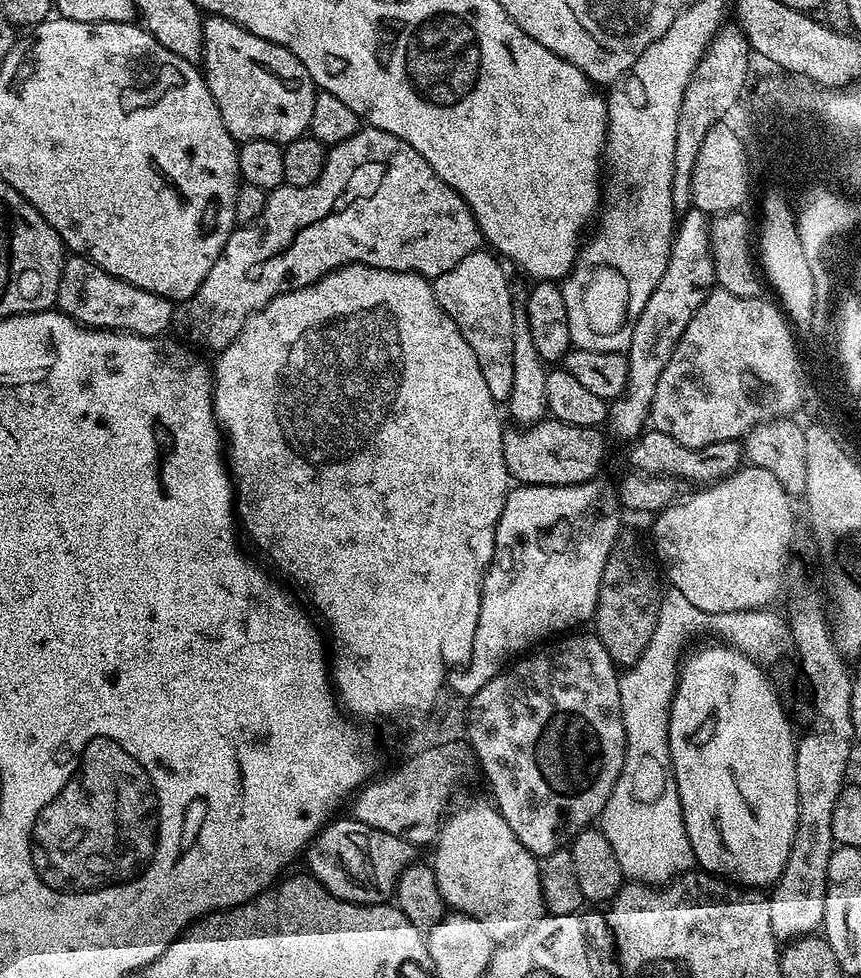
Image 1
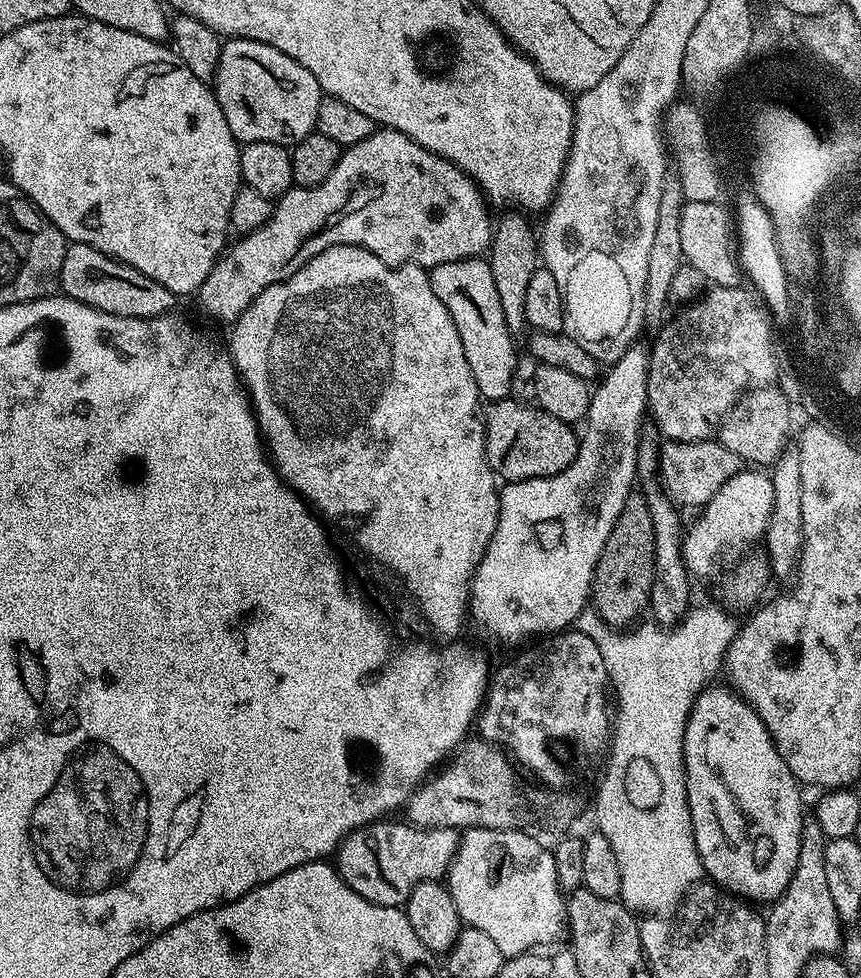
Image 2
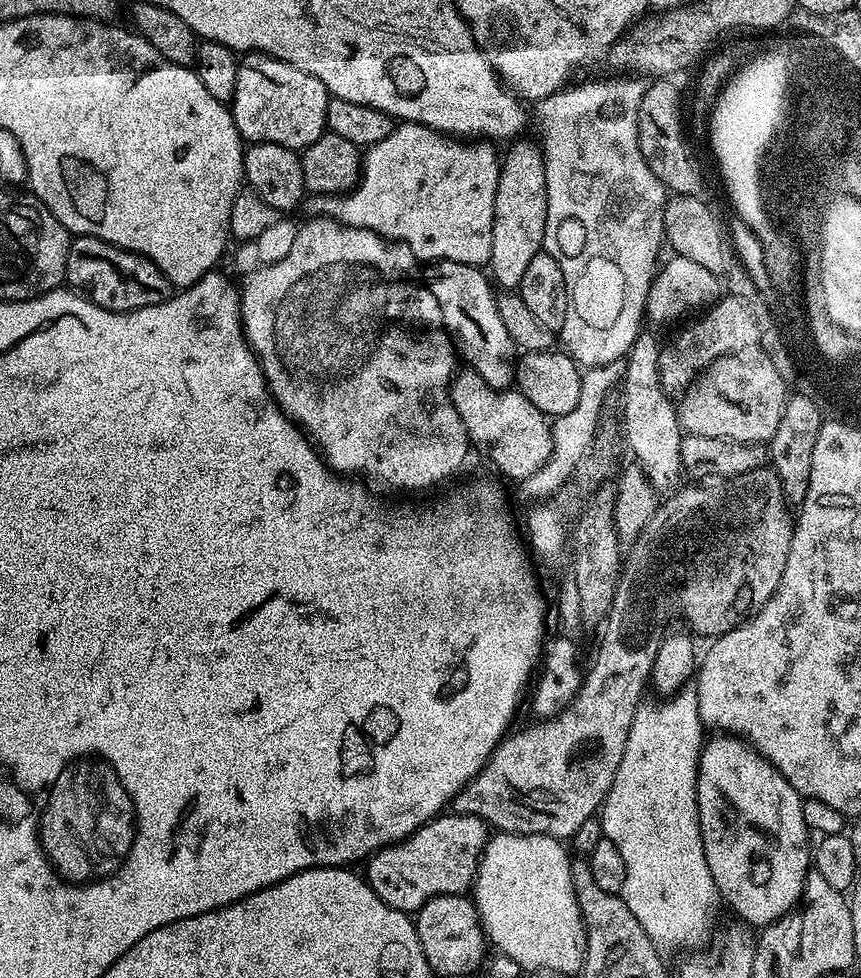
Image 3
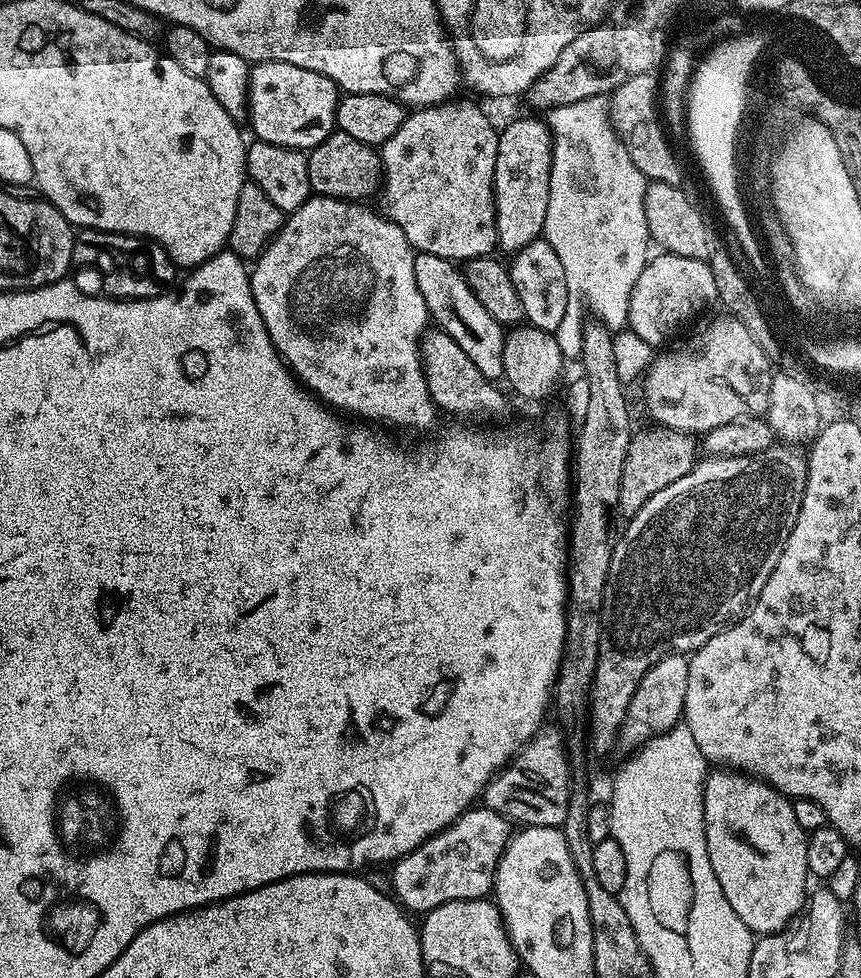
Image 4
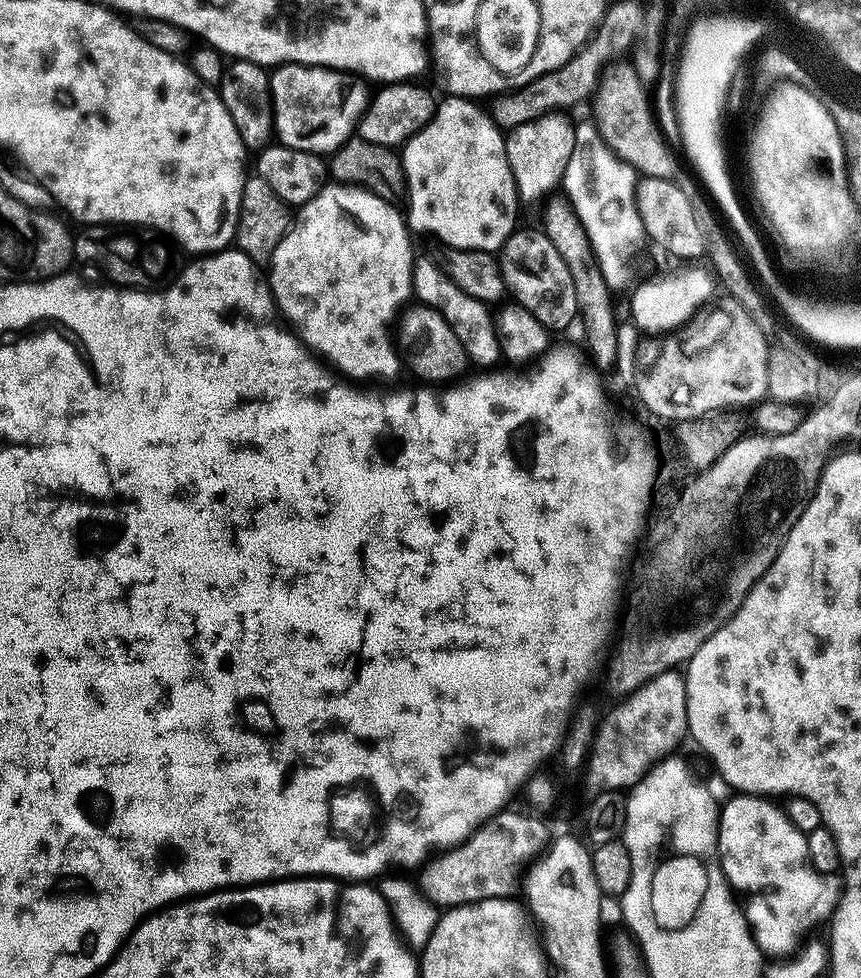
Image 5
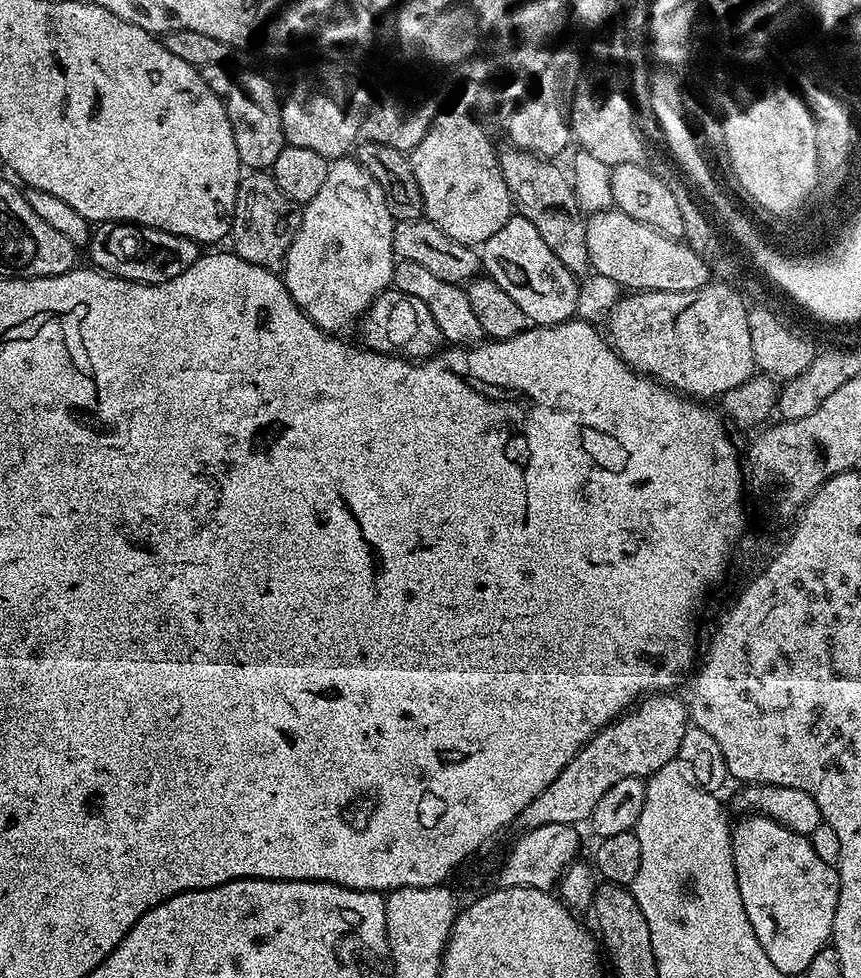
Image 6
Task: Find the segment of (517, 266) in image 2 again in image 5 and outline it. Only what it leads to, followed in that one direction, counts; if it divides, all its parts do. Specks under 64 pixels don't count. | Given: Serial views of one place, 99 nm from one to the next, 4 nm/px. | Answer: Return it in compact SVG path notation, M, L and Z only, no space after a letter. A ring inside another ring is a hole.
M555 110L507 133L504 142L506 158L516 179L519 199L523 203L524 200L528 204L534 203L535 200L541 201L555 189L552 188L555 184L557 187L563 181L564 171L570 162L576 141L576 124L568 121L564 116L567 115Z

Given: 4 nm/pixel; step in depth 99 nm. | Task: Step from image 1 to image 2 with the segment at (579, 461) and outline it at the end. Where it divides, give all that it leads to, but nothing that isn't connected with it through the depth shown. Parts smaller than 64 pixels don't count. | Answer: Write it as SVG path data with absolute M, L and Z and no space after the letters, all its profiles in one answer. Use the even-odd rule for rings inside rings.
M516 398L498 400L487 405L484 417L486 454L493 472L501 481L542 480L558 474L574 462L580 440L571 423L559 420L531 403L519 404Z

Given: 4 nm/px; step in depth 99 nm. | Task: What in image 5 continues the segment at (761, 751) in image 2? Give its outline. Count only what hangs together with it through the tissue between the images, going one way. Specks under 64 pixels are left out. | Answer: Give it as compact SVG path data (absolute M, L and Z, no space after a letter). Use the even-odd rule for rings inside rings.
M736 794L733 797L733 800L728 800L725 804L723 801L719 809L720 829L716 850L720 858L720 868L724 871L733 893L741 897L744 895L748 899L748 927L752 929L752 937L761 953L768 955L769 952L776 956L772 958L784 958L801 947L805 939L803 936L811 928L818 927L823 920L825 923L831 917L832 911L836 909L842 884L835 875L822 873L809 862L807 835L796 829L794 822L790 822L787 811L781 805L780 808L776 805L779 803L763 796Z

